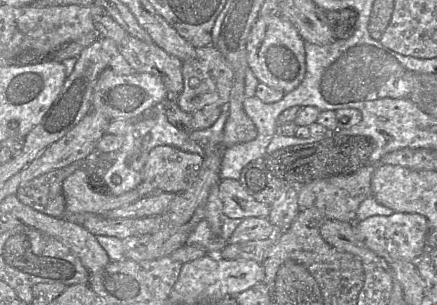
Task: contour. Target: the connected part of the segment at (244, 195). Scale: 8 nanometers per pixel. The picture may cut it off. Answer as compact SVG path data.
M220 179L219 197L223 204L223 213L228 218L268 218L270 206L256 201L249 195L238 180Z

